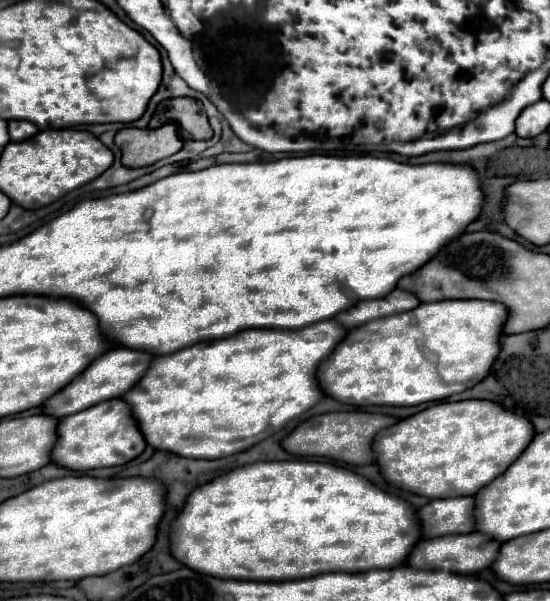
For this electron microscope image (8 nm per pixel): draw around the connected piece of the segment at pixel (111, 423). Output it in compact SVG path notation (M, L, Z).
M114 398L60 420L58 442L52 452L52 462L66 466L70 470L120 466L140 456L144 448L146 448L146 438L142 438L142 432L134 422L130 404L124 402L122 398Z

